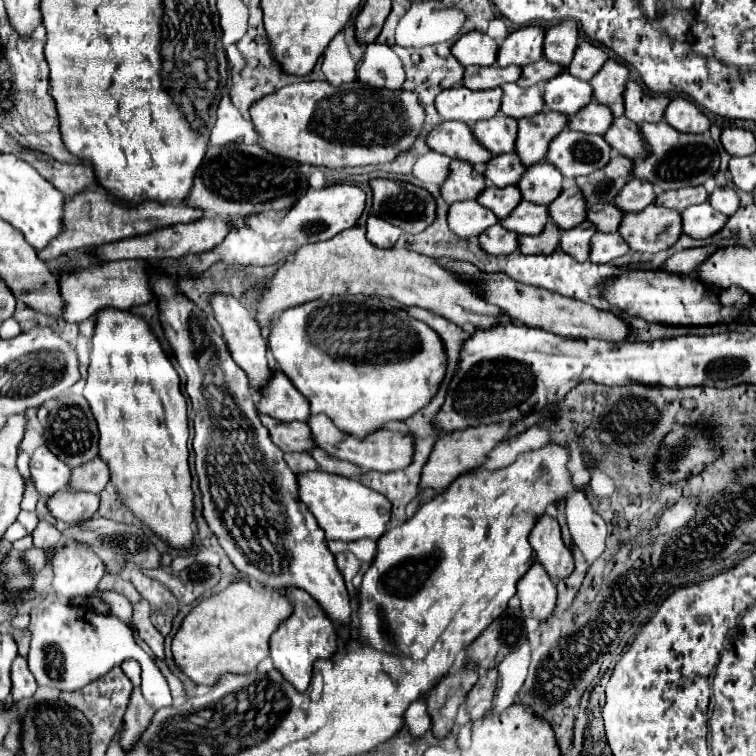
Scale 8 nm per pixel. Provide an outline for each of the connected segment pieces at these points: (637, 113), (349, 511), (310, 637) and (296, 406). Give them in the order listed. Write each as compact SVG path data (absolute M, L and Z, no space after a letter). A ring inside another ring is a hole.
M632 78L626 84L624 102L626 102L626 118L630 118L636 124L644 122L656 124L664 120L664 112L670 104L670 98L664 94L652 94L644 90L644 86Z
M304 472L298 474L298 486L300 486L300 498L308 506L308 510L314 514L318 526L324 530L326 540L342 540L342 542L354 542L362 538L378 540L386 532L386 524L390 520L392 504L386 496L366 488L358 480L340 478L336 474L328 472Z
M292 590L288 598L294 604L292 616L280 624L280 628L272 634L270 638L270 658L274 662L274 668L288 680L298 692L304 692L308 688L310 676L312 676L312 666L316 660L330 660L332 654L336 654L336 628L316 604L312 596L308 596L302 590Z
M274 374L272 384L264 388L262 398L258 398L258 412L270 414L280 422L306 422L310 418L308 400L292 388L292 382L284 374Z

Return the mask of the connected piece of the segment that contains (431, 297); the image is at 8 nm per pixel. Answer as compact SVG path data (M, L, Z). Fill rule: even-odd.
M362 226L348 228L330 240L314 242L302 246L286 264L276 272L276 276L266 286L262 300L258 304L260 328L264 328L270 318L292 306L322 298L322 296L384 296L406 306L426 308L460 328L472 326L474 330L490 330L500 326L500 316L506 316L500 308L486 302L478 290L472 290L468 282L460 280L454 272L440 266L436 258L400 250L400 248L376 248L364 236Z

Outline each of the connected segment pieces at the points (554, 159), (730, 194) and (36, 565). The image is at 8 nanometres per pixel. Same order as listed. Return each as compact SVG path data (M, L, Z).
M566 128L552 140L546 162L554 164L562 176L578 178L604 168L612 160L610 144L596 134L584 134Z
M724 186L724 188L716 188L708 202L712 204L712 208L716 208L718 212L726 214L726 216L734 216L736 210L740 208L740 198L736 194L736 190L732 186Z
M30 548L26 552L20 554L24 560L28 560L28 566L32 568L32 572L38 572L40 568L44 568L46 564L46 552L40 548Z

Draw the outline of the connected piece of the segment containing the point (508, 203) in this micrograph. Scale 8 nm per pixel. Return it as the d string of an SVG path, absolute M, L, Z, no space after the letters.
M490 186L478 196L478 202L484 208L492 210L500 220L508 218L510 212L520 204L520 200L522 200L522 196L520 196L520 188L518 186L506 186L506 188Z

